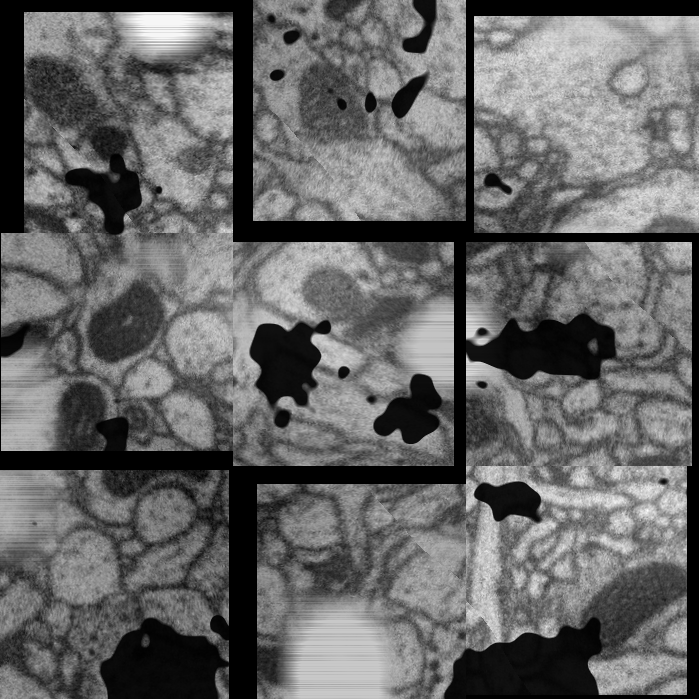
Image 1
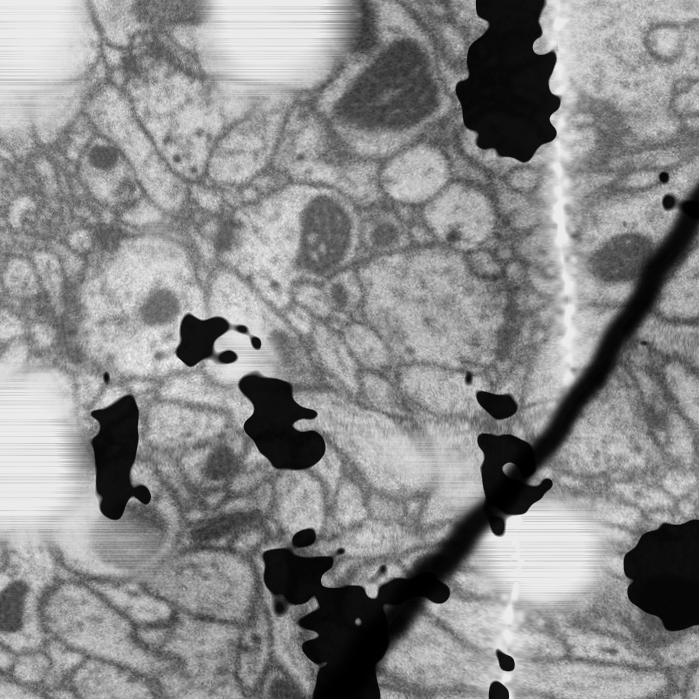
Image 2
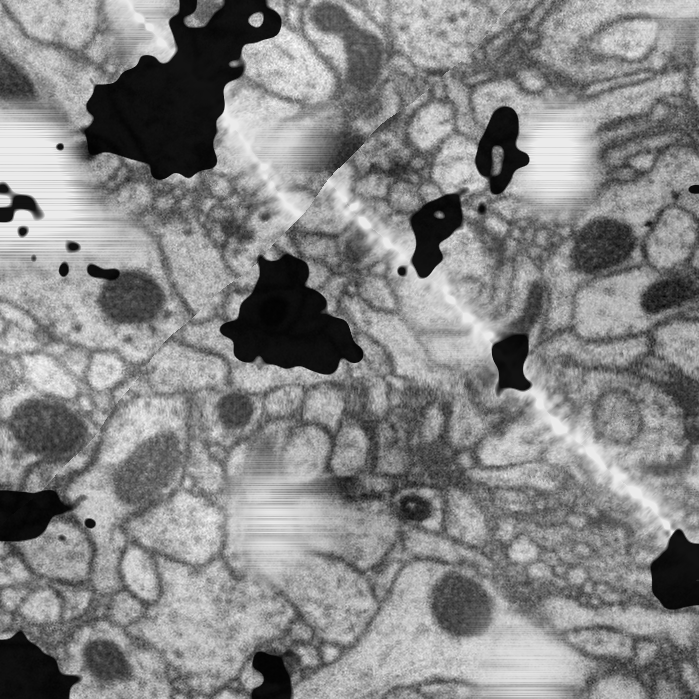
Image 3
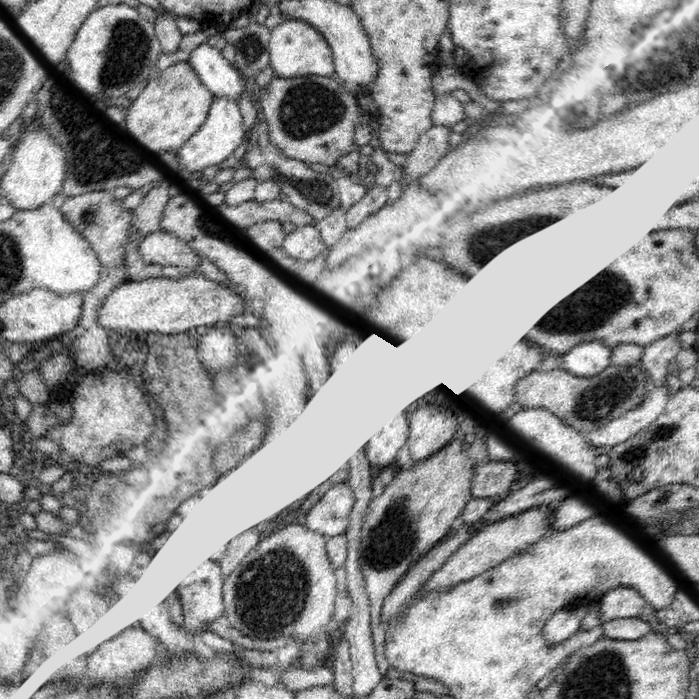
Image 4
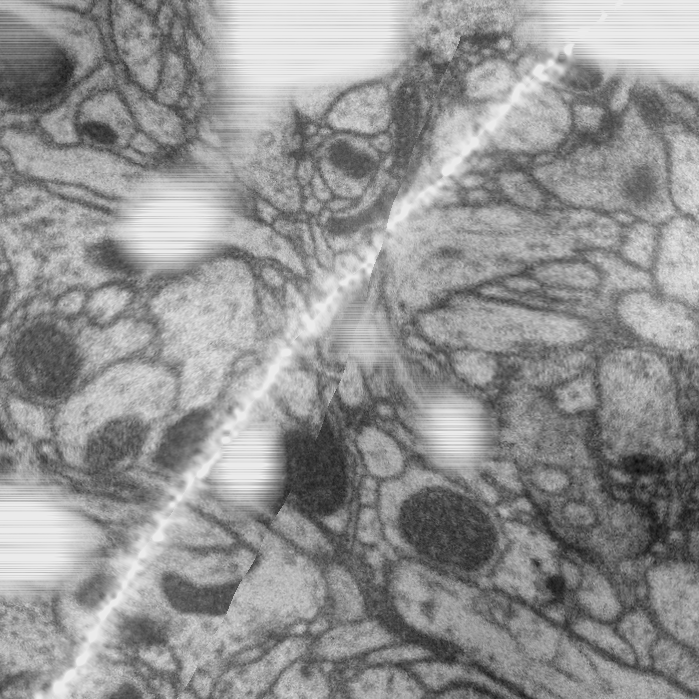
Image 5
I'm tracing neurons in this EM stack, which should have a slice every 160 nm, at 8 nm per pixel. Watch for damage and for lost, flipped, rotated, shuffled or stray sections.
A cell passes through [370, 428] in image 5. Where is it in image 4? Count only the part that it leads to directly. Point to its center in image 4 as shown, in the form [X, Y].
[330, 513]

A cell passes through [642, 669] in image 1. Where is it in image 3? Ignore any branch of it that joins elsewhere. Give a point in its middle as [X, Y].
[442, 623]

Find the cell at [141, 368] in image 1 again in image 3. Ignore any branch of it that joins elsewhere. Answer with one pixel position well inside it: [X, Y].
[433, 123]

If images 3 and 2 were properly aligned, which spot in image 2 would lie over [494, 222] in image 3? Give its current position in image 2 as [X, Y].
[496, 265]

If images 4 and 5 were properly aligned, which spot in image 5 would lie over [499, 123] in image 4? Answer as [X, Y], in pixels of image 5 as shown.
[174, 161]

